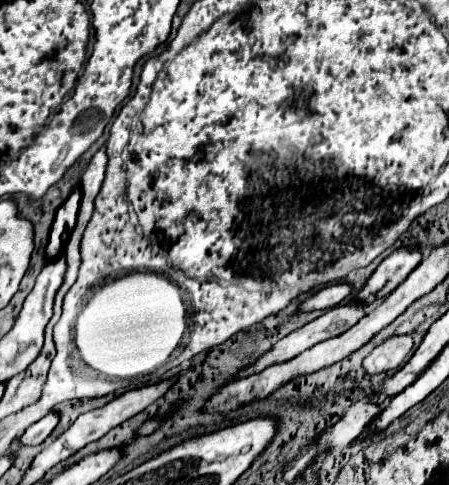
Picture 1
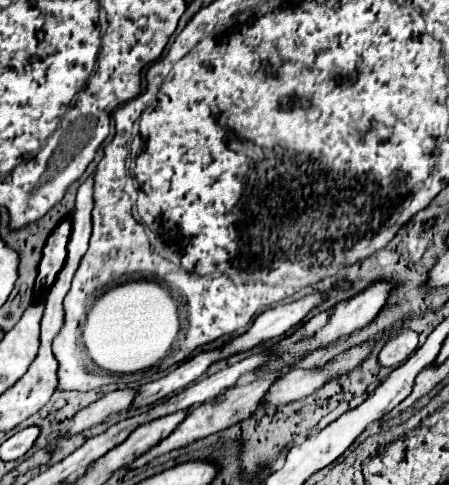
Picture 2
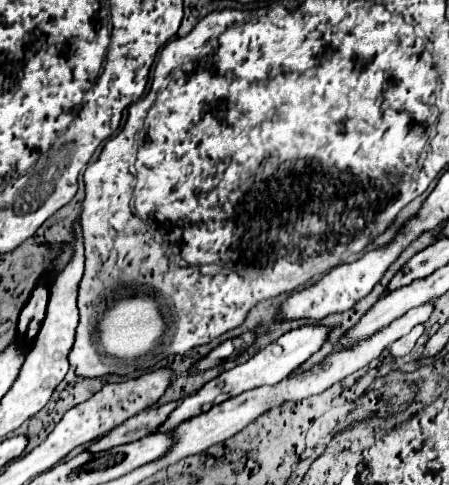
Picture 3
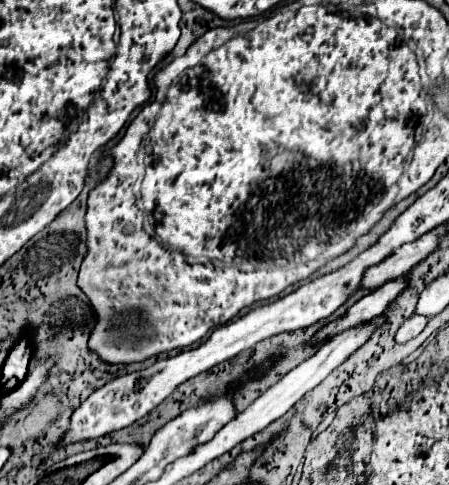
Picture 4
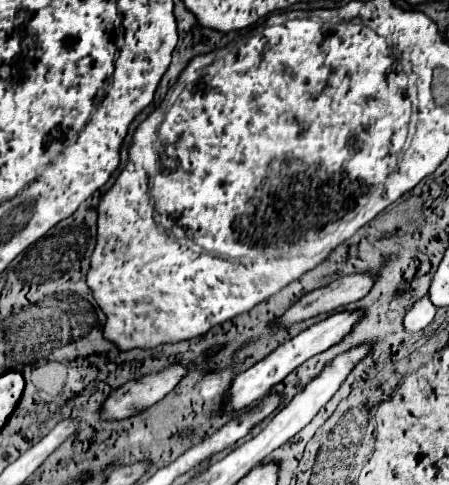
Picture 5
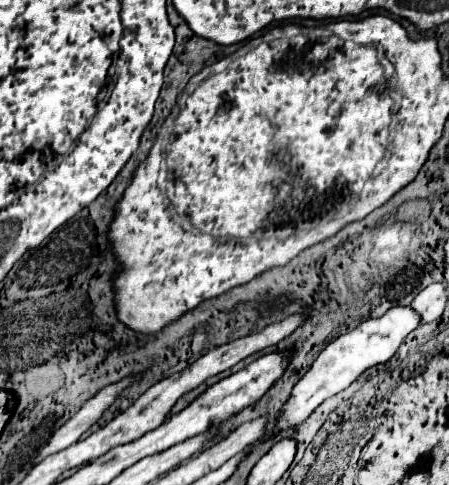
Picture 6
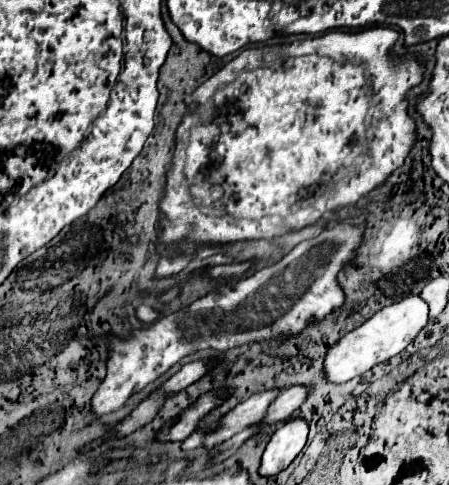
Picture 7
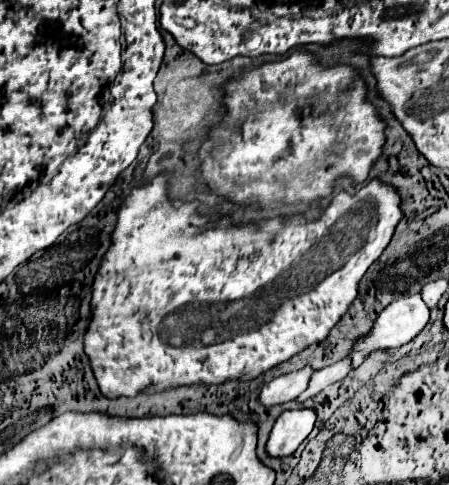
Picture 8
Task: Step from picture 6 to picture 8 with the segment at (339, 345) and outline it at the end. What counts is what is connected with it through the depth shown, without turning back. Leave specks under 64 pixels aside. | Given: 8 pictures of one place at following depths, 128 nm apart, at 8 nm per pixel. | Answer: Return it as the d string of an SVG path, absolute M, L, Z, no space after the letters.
M420 294L406 296L406 298L402 298L402 300L392 302L390 306L386 306L386 308L380 312L380 316L376 318L374 326L370 328L370 332L364 334L364 336L360 336L360 338L356 340L356 344L352 346L352 350L350 350L350 354L348 354L348 358L350 358L350 362L352 362L352 368L358 368L358 366L360 366L372 352L376 352L376 350L390 350L390 348L398 348L398 346L408 344L410 340L414 340L414 338L424 330L424 326L428 324L428 320L430 320L430 310L428 310L428 306L424 304L424 300L422 300Z

